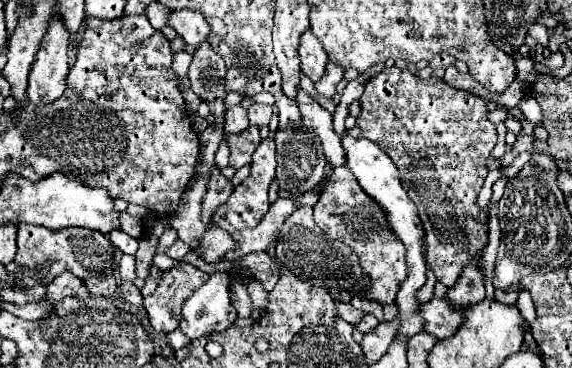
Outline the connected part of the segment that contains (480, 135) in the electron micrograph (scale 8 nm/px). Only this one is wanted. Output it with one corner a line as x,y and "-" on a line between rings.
390,67
380,71
366,83
364,95
360,97
362,113
356,125
362,129
362,137
374,141
398,167
402,175
402,187
418,207
426,241
428,241
428,265
436,279
446,287
452,287
460,277
462,267
478,257
488,243
488,211
476,207
476,195
488,175
486,159
490,157
498,133
488,121
490,99
470,91
454,89
442,79
418,79
408,69

